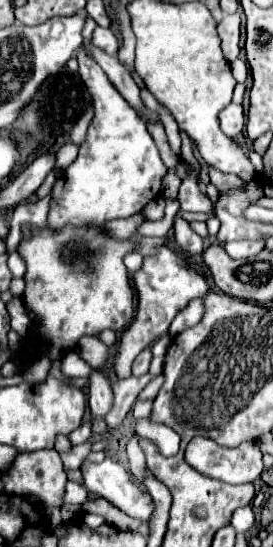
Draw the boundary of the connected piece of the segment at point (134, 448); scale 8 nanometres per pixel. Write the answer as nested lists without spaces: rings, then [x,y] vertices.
[[[133,436],[133,438],[127,442],[127,458],[129,458],[129,468],[131,468],[133,476],[137,478],[139,484],[143,484],[143,482],[141,482],[141,470],[145,468],[145,454],[143,454],[143,450],[139,448],[139,438],[137,438],[137,436]]]

